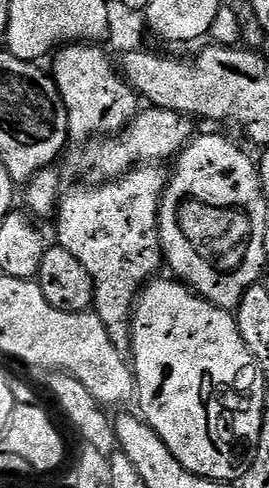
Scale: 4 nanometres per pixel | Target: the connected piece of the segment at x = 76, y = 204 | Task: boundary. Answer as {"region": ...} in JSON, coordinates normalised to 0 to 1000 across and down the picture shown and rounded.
{"region":[[[502,340],[480,352],[431,369],[368,375],[364,385],[275,385],[260,395],[234,400],[216,412],[208,428],[208,453],[216,451],[216,492],[212,498],[238,512],[253,512],[253,520],[275,523],[297,537],[297,545],[312,545],[312,553],[327,553],[327,561],[342,561],[342,578],[349,580],[349,621],[342,635],[372,652],[372,660],[387,660],[387,668],[401,676],[401,693],[416,693],[416,709],[431,709],[457,725],[483,721],[483,660],[498,643],[498,627],[513,611],[517,598],[591,564],[587,547],[599,551],[610,541],[602,523],[602,490],[595,488],[595,471],[587,469],[587,414],[599,410],[617,373],[625,367],[621,346],[602,340]]]}

